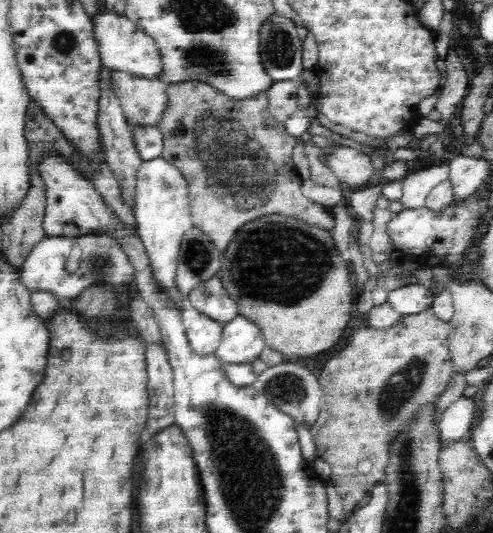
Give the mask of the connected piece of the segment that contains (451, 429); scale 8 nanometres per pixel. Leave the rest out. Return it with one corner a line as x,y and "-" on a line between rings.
462,395
440,414
440,446
467,438
474,418
474,401

